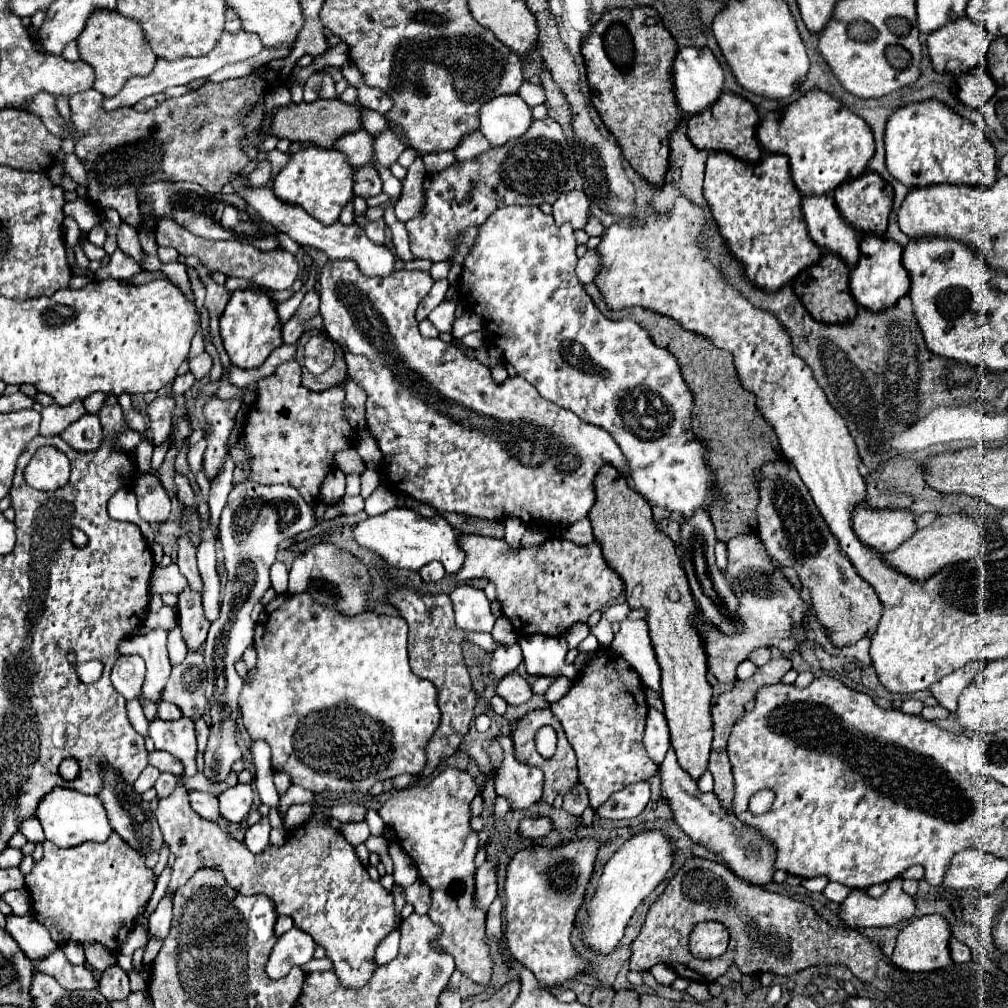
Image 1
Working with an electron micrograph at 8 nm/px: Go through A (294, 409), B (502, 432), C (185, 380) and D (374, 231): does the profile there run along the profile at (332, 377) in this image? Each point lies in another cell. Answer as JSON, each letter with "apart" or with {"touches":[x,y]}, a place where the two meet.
{"A":{"touches":[314,390]},"B":{"touches":[344,358]},"C":"apart","D":"apart"}

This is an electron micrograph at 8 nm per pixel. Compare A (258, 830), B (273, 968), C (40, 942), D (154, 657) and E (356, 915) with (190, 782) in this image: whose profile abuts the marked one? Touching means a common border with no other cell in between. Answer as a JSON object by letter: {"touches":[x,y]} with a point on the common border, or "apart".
{"A":"apart","B":"apart","C":"apart","D":"apart","E":{"touches":[183,786]}}

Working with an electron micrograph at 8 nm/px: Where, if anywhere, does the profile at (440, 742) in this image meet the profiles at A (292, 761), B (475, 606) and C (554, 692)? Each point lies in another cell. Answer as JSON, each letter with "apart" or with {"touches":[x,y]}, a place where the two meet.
{"A":{"touches":[428,681]},"B":{"touches":[456,622]},"C":"apart"}

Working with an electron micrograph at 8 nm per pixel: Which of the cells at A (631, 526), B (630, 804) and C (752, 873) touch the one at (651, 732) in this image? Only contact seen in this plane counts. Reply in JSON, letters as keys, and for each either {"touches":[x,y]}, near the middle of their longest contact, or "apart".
{"A":{"touches":[668,727]},"B":"apart","C":{"touches":[665,755]}}

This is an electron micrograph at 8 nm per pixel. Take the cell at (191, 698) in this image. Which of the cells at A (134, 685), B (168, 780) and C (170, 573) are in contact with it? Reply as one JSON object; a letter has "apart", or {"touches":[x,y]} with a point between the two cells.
{"A":"apart","B":"apart","C":"apart"}

